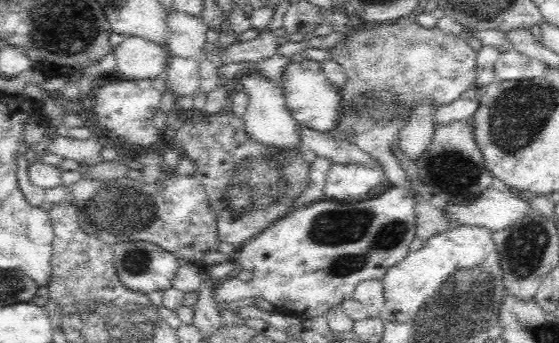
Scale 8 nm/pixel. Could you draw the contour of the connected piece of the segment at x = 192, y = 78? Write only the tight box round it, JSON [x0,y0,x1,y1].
[164,54,199,99]

